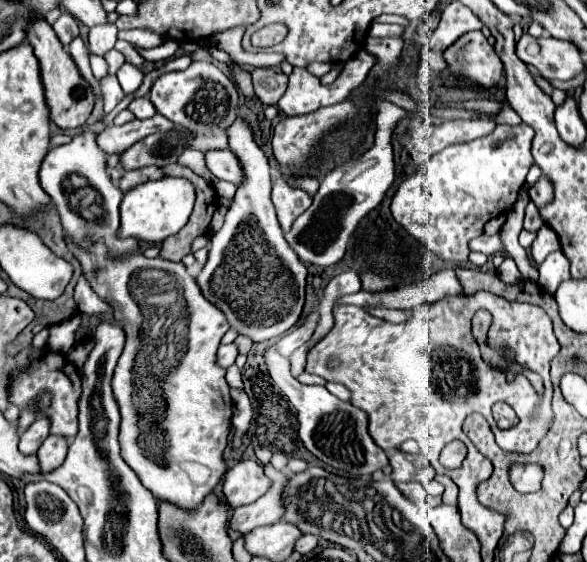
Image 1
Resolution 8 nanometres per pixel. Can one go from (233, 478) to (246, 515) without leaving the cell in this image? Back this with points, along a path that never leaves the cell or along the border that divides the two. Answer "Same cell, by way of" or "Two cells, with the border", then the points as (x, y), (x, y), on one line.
Two cells, with the border (230, 511), (235, 510), (236, 507), (253, 503), (256, 499), (263, 497), (267, 493), (267, 490), (271, 487), (271, 479), (265, 474), (263, 466)

